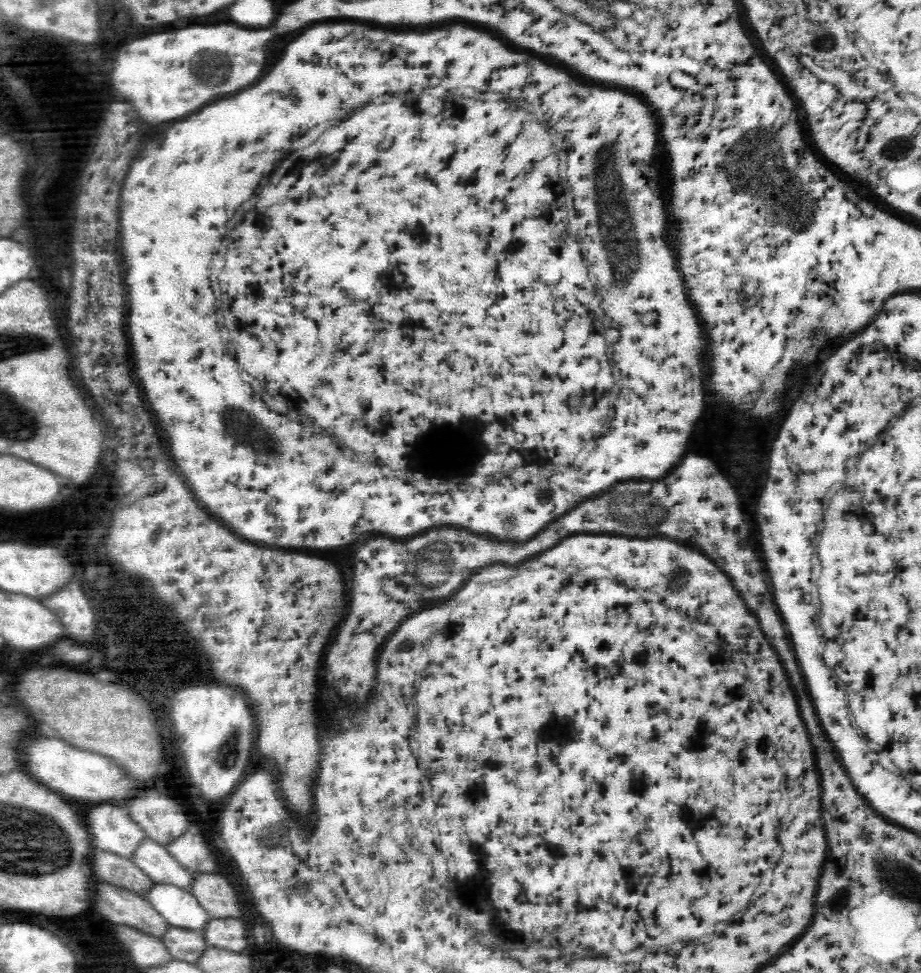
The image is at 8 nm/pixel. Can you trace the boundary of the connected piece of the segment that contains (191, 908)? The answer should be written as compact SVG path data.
M154 883L142 897L170 926L202 931L210 921L210 915L198 899L177 886Z

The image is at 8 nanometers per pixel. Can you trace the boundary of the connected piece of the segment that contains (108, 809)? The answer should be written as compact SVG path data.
M98 805L86 808L92 845L129 859L146 840L140 824L128 814L127 807Z

